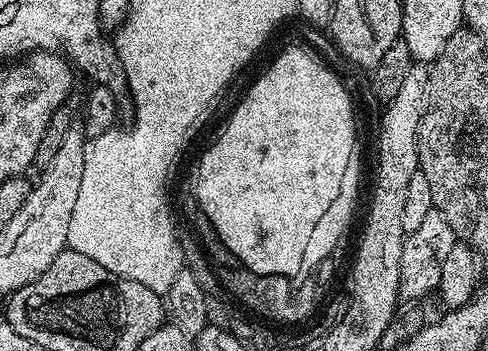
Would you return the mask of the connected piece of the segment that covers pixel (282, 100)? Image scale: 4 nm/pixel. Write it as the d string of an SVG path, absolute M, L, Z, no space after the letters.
M286 48L254 81L250 89L242 96L242 101L234 108L234 113L226 120L222 133L214 140L214 145L202 156L198 164L198 185L193 185L193 191L198 196L199 204L207 214L208 219L220 236L220 242L230 244L230 248L242 259L246 260L252 268L261 272L294 272L302 256L302 249L306 247L310 229L318 217L322 216L323 209L330 204L331 197L338 190L342 171L346 167L347 156L350 149L356 144L354 138L354 104L346 93L344 85L338 81L338 76L326 64L314 60L310 53L302 48Z

